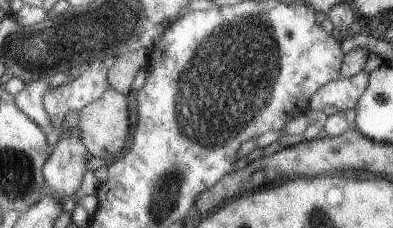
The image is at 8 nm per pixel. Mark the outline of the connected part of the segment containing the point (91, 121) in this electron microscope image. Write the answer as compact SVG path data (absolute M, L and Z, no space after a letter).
M109 88L100 98L89 102L77 113L80 142L86 148L89 157L94 156L106 160L106 156L120 152L128 133L128 102L125 94Z

